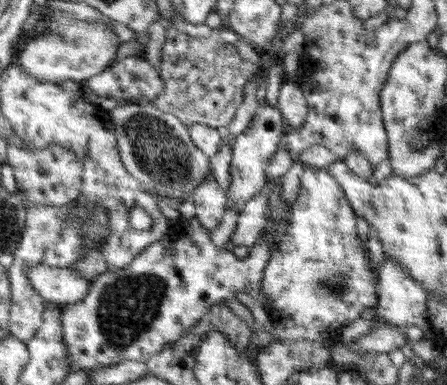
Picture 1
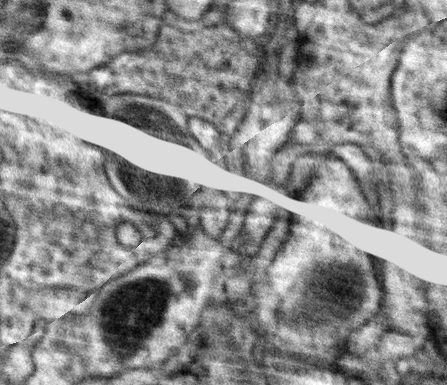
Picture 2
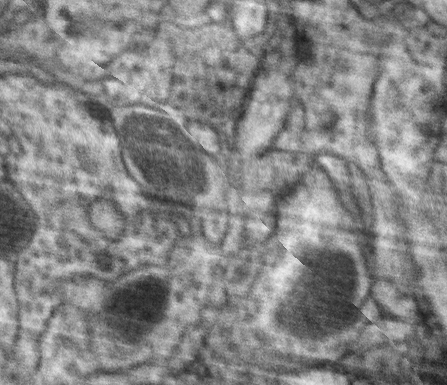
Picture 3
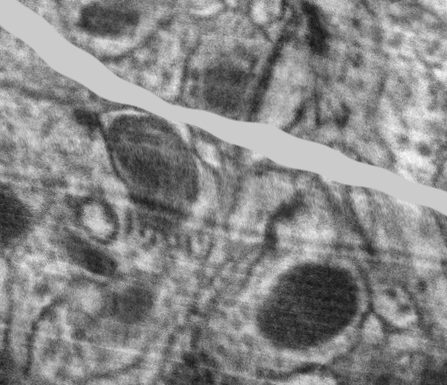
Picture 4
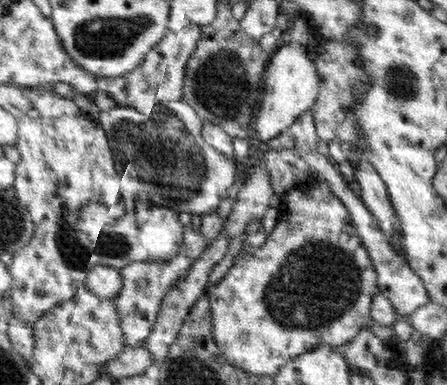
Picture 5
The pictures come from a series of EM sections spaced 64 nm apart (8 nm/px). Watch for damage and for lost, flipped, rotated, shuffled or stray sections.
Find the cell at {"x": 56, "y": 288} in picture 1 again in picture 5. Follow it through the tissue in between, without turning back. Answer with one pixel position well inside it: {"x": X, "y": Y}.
{"x": 105, "y": 281}

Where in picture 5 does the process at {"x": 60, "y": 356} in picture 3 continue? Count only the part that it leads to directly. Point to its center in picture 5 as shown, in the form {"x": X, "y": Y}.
{"x": 80, "y": 332}

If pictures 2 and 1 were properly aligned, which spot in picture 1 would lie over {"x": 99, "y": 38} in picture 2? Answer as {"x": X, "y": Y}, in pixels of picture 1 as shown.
{"x": 104, "y": 42}

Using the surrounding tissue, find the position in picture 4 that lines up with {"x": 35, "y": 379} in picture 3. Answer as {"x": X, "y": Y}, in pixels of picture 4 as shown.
{"x": 24, "y": 384}

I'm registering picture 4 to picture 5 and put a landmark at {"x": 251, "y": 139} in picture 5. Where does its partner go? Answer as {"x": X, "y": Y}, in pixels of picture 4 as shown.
{"x": 241, "y": 160}

